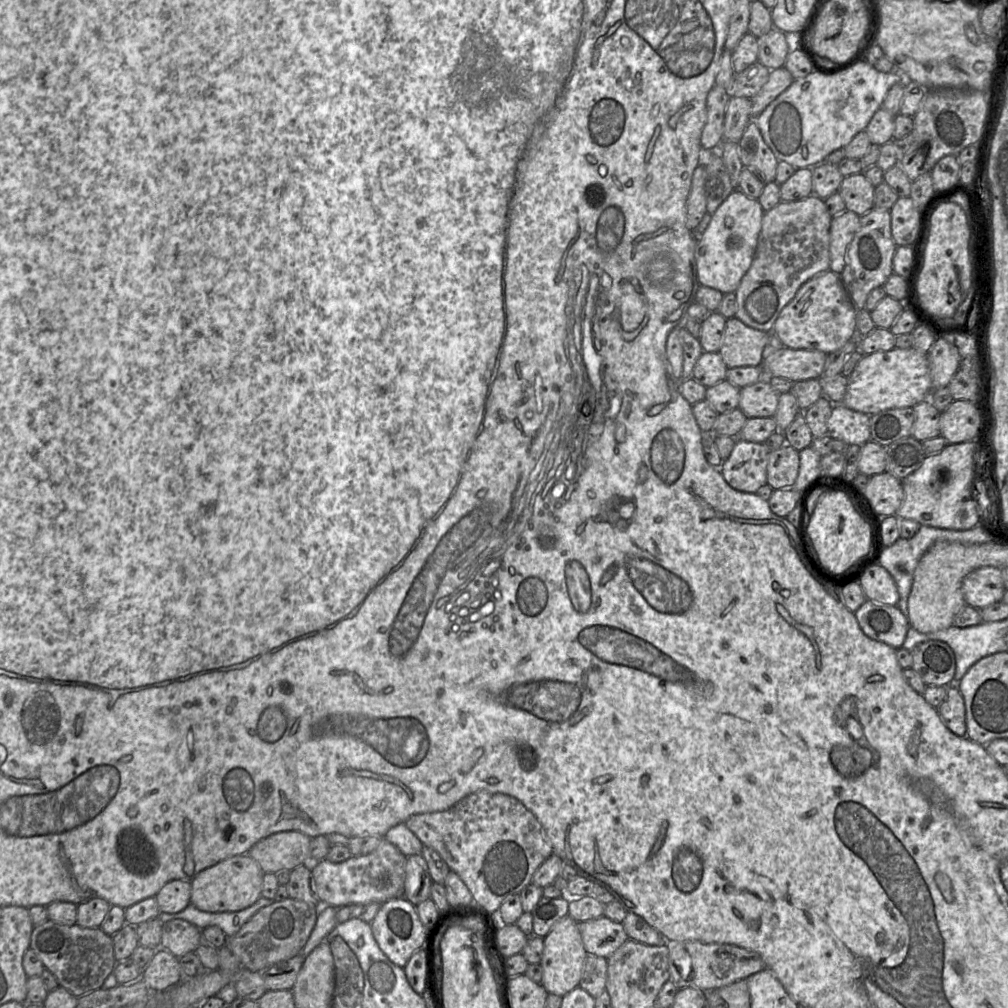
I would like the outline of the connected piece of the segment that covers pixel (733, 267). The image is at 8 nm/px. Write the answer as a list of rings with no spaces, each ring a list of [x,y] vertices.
[[[735,189],[712,215],[697,242],[697,273],[700,286],[708,286],[723,294],[735,292],[750,268],[762,228],[764,210],[757,199]]]

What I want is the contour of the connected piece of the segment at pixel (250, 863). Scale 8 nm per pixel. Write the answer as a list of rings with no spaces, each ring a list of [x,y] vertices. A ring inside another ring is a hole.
[[[236,855],[199,872],[191,881],[190,903],[206,912],[243,910],[261,897],[264,872],[249,855]]]

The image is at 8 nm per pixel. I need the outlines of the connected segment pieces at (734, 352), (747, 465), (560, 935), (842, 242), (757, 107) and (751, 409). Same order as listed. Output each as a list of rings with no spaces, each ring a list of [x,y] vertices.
[[[731,317],[726,320],[718,352],[728,368],[762,367],[763,350],[768,339],[768,332],[749,327],[737,317]]]
[[[736,438],[731,454],[719,469],[732,488],[756,493],[760,487],[767,484],[770,452],[763,443]]]
[[[569,915],[562,917],[544,937],[544,950],[540,964],[543,969],[541,984],[550,994],[563,997],[579,986],[587,952],[578,928],[578,923]]]
[[[853,211],[833,216],[830,225],[830,270],[841,274],[846,263],[849,244],[859,229],[860,215]]]
[[[785,68],[772,69],[768,81],[761,90],[751,98],[752,121],[781,93],[787,90],[794,81],[792,74]]]
[[[768,378],[740,389],[739,409],[747,418],[774,417],[780,393],[772,387]]]

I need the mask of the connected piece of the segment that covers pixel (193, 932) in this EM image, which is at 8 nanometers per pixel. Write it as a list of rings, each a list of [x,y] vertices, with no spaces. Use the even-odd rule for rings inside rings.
[[[173,919],[162,924],[160,948],[179,958],[189,952],[195,952],[201,936],[202,931],[192,923]]]

